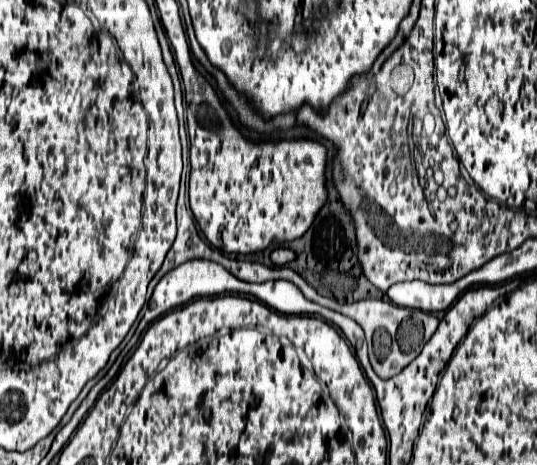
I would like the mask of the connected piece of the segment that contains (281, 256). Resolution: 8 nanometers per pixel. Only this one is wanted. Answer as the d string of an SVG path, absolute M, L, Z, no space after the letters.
M275 248L275 250L271 252L271 262L277 264L277 266L283 266L283 264L291 262L293 258L295 258L295 252L289 250L289 248Z

